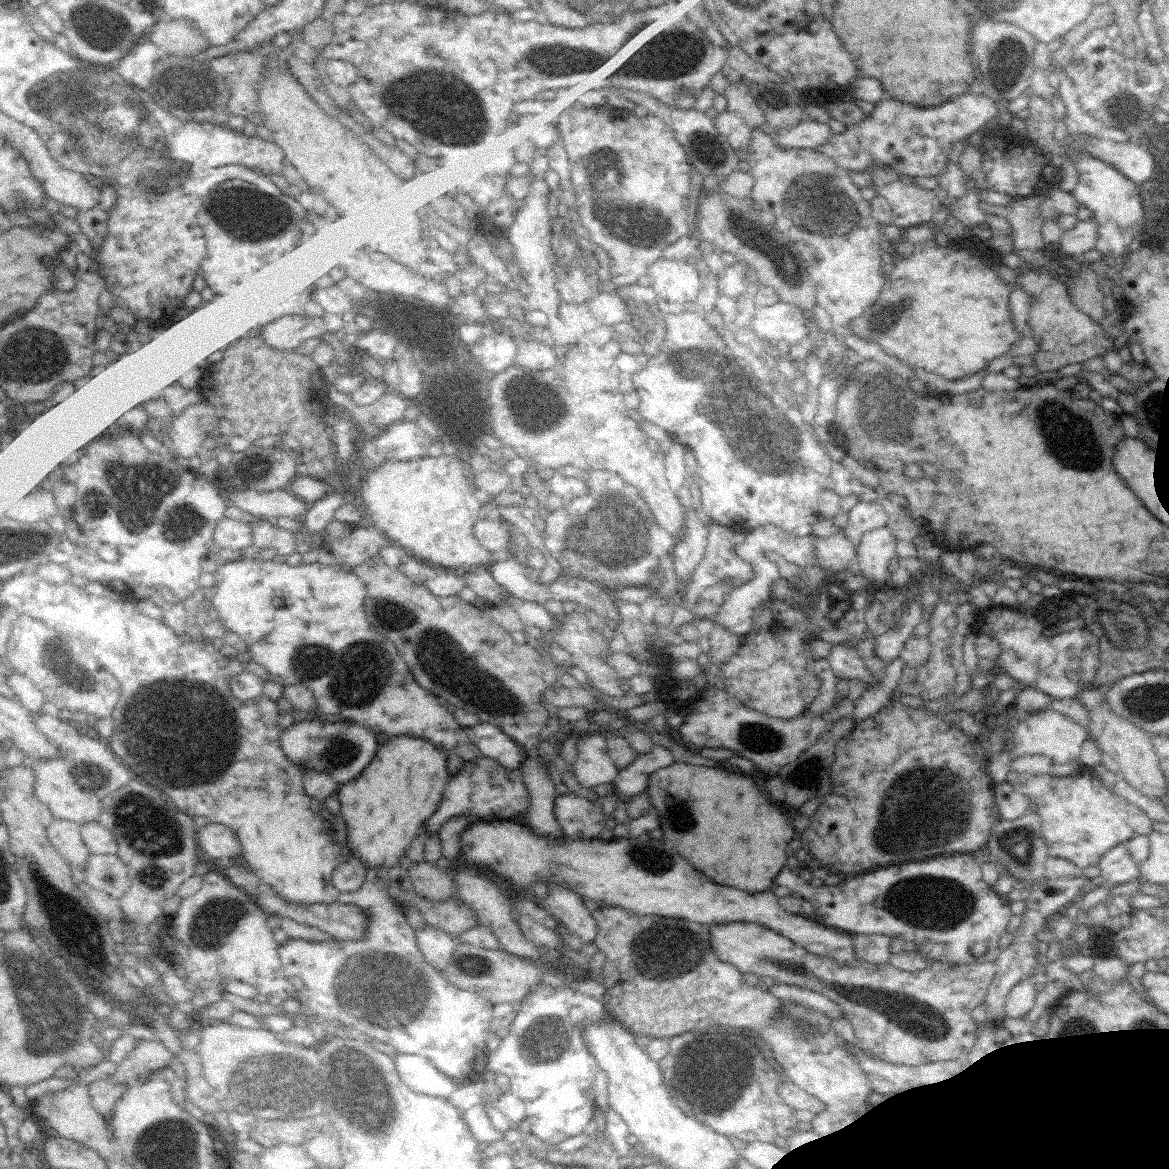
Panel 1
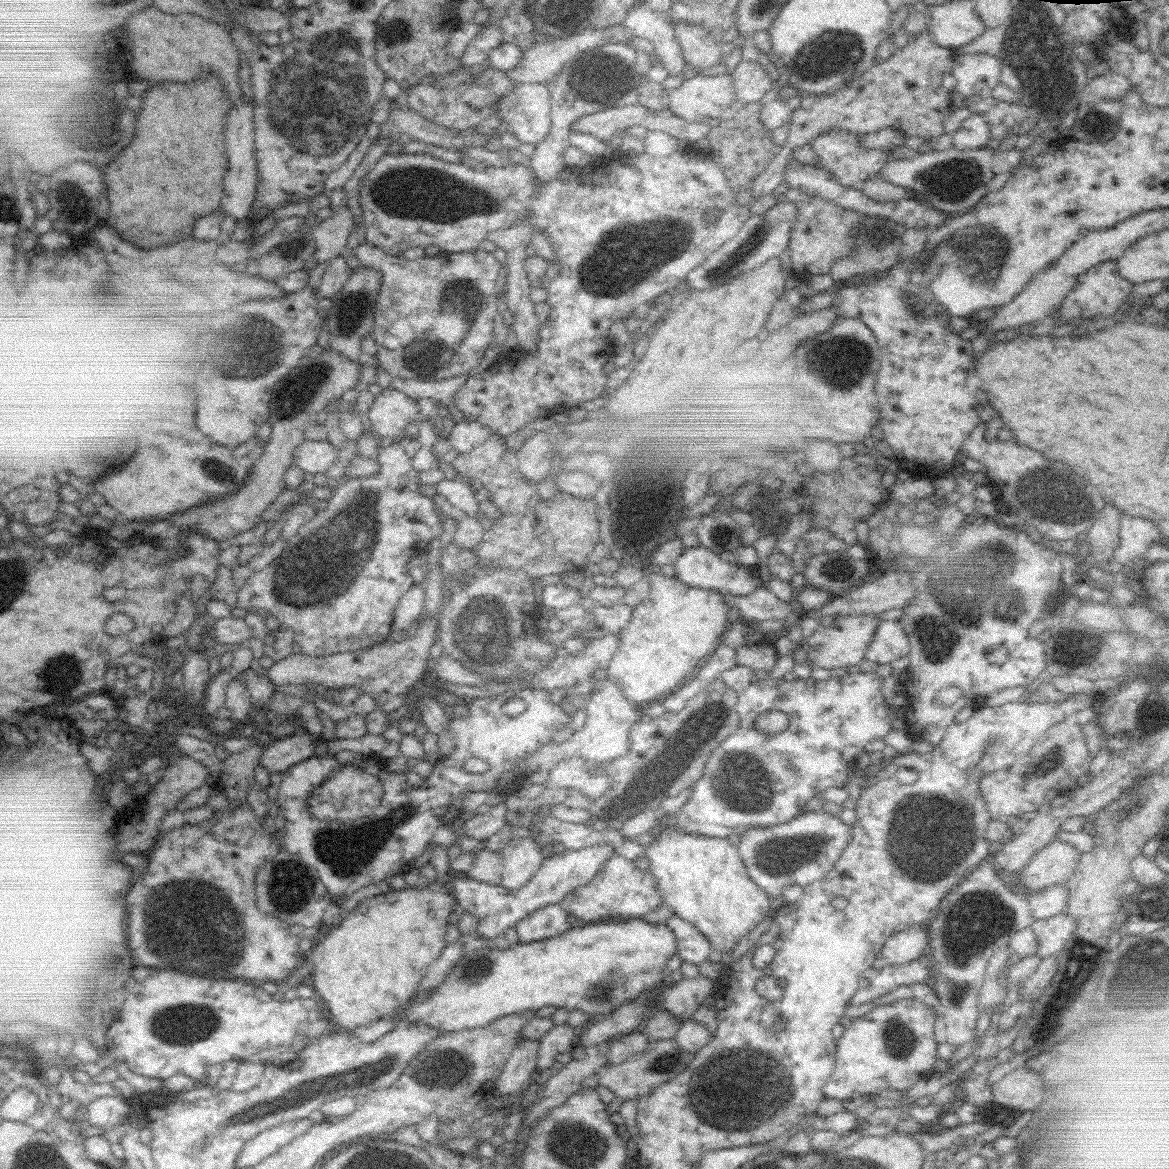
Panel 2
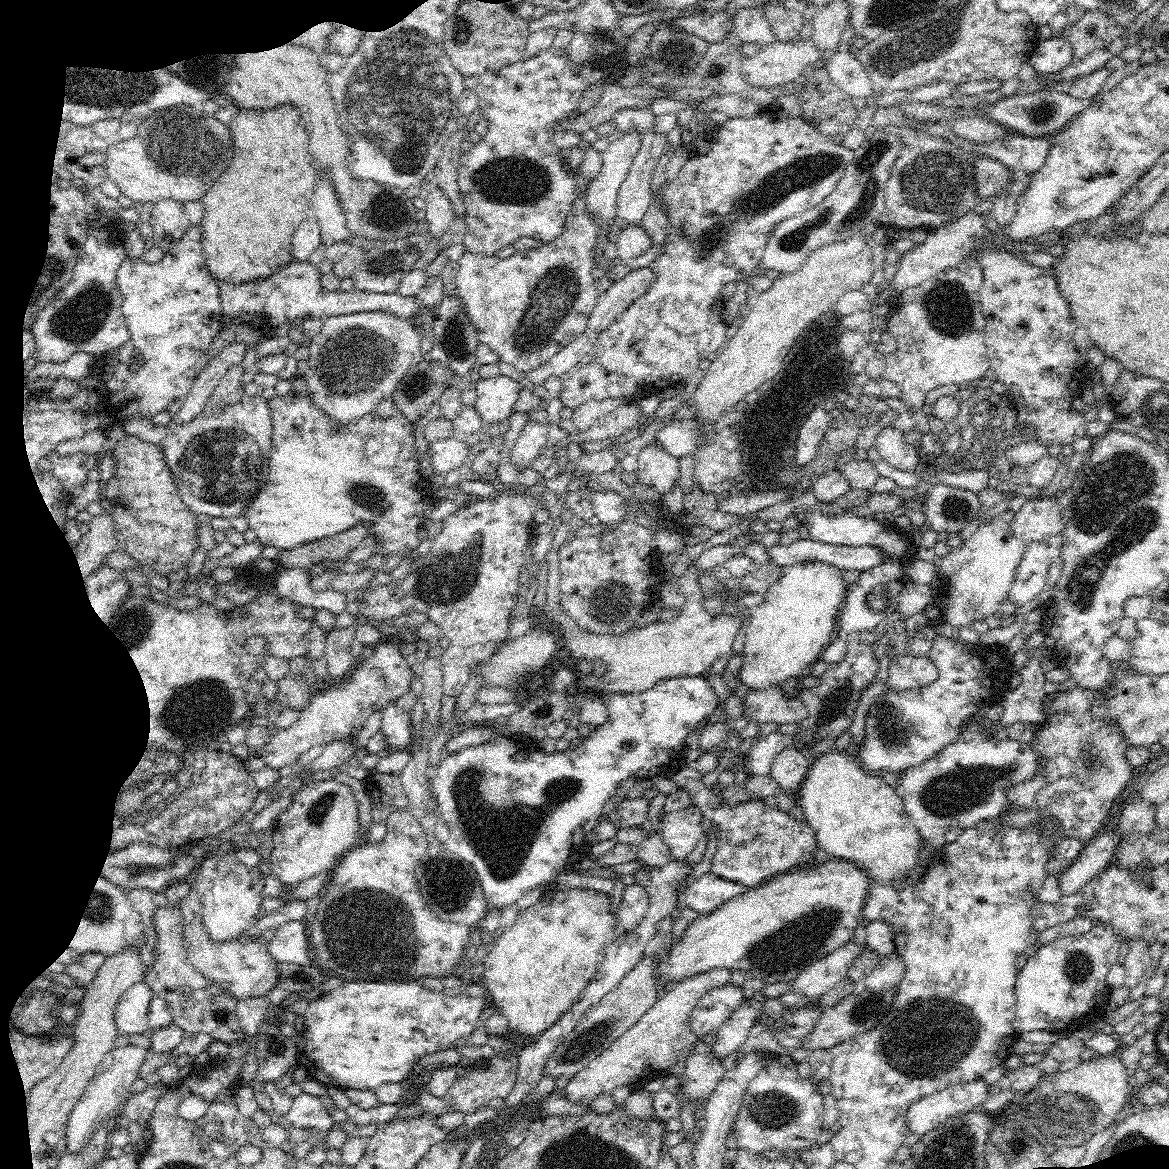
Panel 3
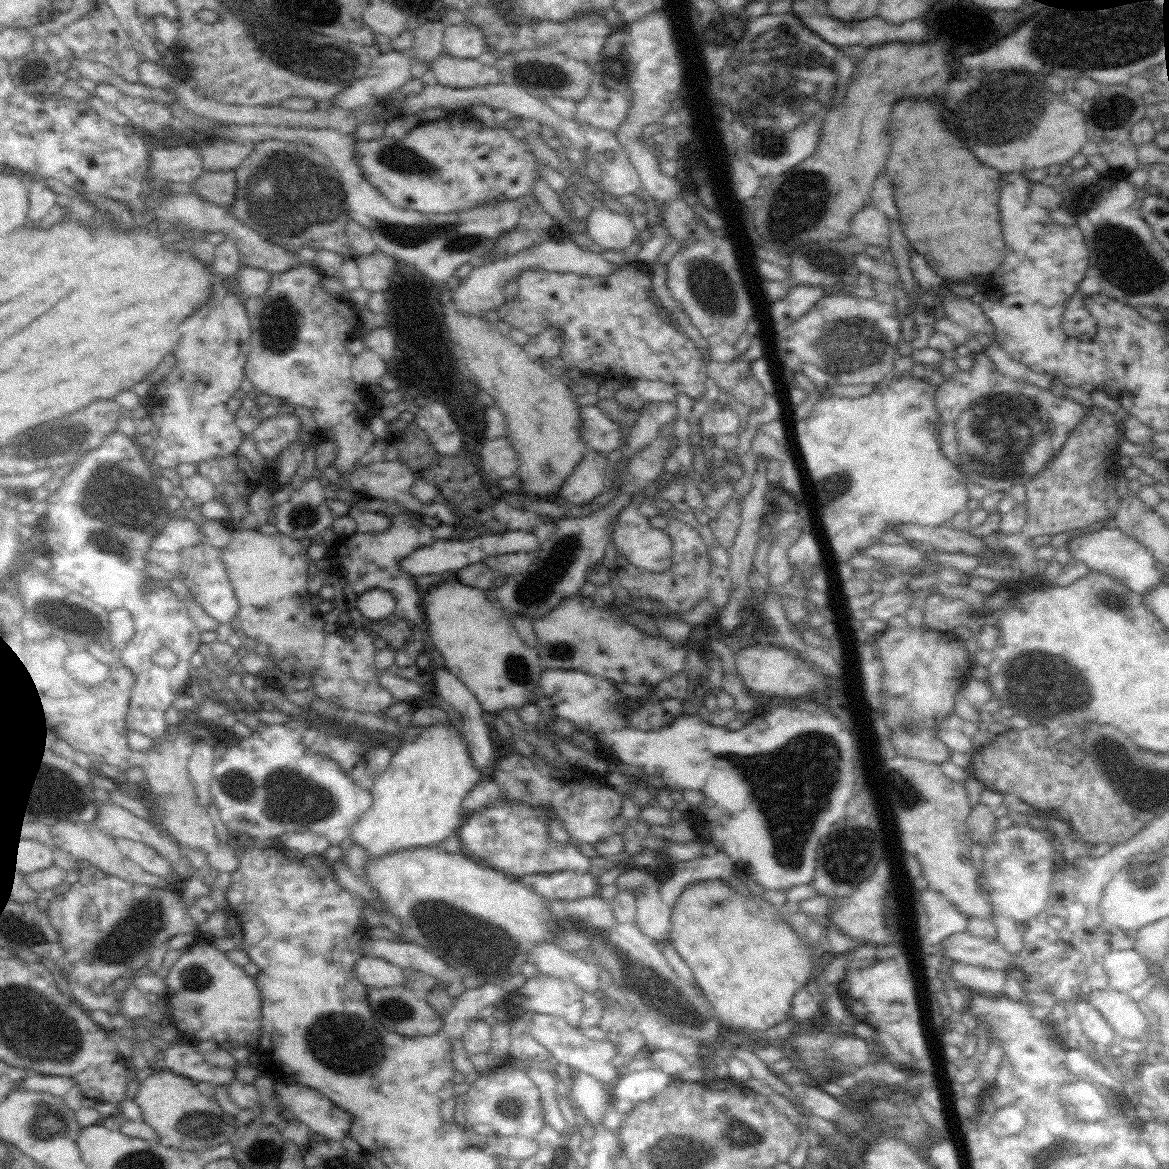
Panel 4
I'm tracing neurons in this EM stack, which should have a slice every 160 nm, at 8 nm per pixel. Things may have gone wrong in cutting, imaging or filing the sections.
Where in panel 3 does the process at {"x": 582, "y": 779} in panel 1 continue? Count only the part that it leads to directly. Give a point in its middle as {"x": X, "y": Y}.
{"x": 680, "y": 831}

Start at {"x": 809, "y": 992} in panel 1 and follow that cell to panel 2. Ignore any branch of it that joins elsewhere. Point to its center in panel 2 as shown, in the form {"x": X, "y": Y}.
{"x": 263, "y": 1145}

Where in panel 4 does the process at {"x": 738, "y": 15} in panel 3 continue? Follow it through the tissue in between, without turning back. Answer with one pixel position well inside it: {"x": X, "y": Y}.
{"x": 465, "y": 40}

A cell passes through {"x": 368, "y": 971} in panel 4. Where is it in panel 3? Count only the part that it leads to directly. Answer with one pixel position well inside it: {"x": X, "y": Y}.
{"x": 888, "y": 971}

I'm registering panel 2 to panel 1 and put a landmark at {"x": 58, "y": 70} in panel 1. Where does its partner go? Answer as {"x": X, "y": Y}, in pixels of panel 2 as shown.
{"x": 994, "y": 217}

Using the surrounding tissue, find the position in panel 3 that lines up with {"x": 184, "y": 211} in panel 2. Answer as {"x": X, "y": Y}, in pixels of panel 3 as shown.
{"x": 275, "y": 225}

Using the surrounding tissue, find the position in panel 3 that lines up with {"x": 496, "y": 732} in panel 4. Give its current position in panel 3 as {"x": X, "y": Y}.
{"x": 768, "y": 736}

